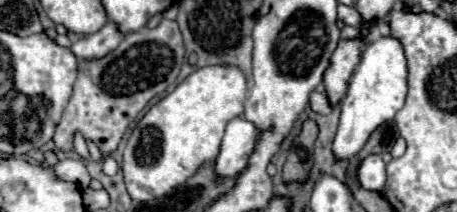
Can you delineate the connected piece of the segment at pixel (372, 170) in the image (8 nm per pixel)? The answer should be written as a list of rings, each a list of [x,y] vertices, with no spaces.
[[[369,154],[357,170],[357,178],[365,190],[381,192],[385,186],[385,162],[379,154]]]

